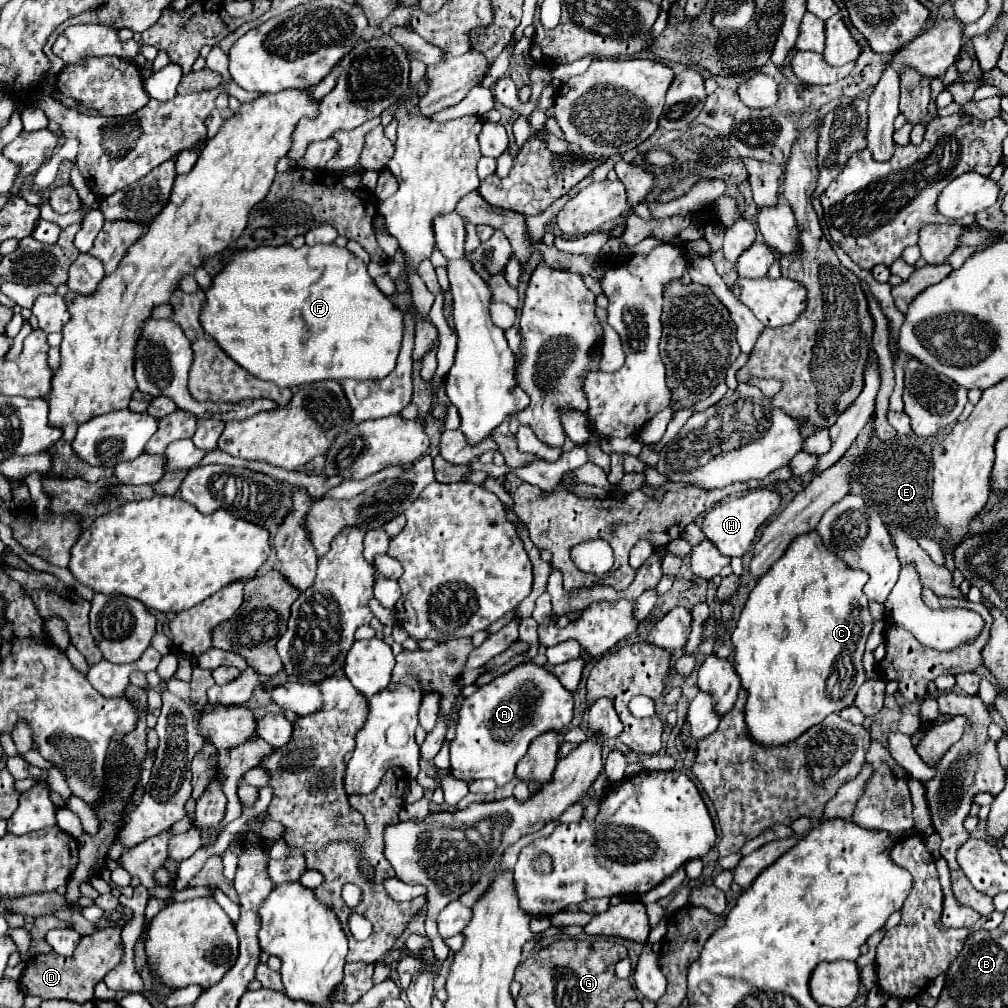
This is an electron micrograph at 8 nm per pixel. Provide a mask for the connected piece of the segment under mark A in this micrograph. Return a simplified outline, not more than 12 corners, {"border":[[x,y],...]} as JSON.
{"border":[[520,664],[462,704],[450,774],[508,784],[572,694]]}

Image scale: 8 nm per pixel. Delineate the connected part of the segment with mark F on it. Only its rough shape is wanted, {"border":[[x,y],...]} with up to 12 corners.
{"border":[[334,244],[236,252],[200,324],[276,386],[396,366],[404,314]]}

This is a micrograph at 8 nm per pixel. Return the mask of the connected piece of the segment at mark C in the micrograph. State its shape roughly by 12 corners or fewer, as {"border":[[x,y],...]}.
{"border":[[796,536],[732,632],[746,724],[784,744],[854,702],[866,572]]}

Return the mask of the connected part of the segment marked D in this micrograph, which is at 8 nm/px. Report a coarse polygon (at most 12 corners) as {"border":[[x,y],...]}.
{"border":[[120,928],[82,936],[74,956],[30,960],[20,988],[88,1002],[122,958]]}

